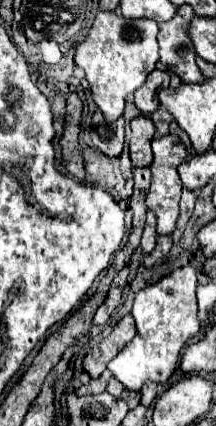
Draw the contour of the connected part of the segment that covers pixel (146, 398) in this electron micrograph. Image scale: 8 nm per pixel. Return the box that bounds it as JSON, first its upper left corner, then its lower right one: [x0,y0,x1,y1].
[141,384,159,406]

